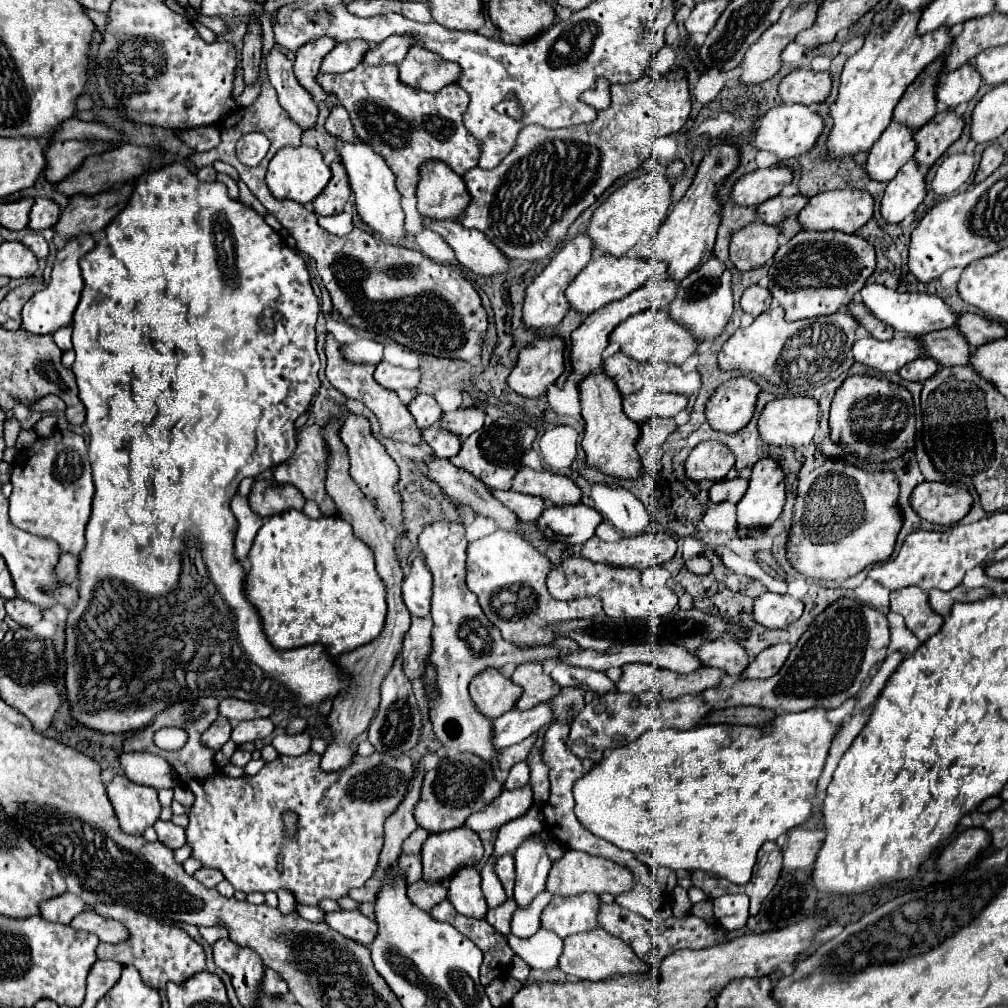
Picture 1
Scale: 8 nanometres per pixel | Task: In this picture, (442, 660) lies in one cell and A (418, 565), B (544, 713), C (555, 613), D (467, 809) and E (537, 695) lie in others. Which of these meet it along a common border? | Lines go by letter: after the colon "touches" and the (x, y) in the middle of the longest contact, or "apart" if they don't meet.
A: touches (431, 578)
B: touches (491, 736)
C: touches (478, 602)
D: touches (481, 757)
E: touches (532, 660)

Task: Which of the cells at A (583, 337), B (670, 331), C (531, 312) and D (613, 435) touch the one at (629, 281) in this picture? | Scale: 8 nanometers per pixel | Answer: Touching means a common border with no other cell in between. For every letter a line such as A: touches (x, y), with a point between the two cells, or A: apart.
A: touches (618, 299)
B: apart
C: touches (573, 279)
D: apart

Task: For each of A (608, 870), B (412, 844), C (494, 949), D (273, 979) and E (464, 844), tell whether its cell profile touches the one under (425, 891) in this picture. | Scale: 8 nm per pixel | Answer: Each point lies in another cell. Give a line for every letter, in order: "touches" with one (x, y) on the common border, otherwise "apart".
A: apart
B: apart
C: touches (437, 903)
D: apart
E: touches (433, 882)

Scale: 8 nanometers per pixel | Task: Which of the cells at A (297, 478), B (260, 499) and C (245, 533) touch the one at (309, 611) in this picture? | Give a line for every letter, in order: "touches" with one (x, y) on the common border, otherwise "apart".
A: touches (329, 516)
B: touches (283, 511)
C: touches (253, 541)

